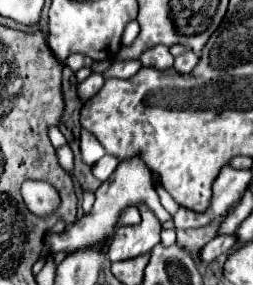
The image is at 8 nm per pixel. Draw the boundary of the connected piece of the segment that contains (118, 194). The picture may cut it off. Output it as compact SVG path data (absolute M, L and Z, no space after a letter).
M131 158L131 162L121 162L117 166L117 170L111 174L111 178L107 182L103 182L101 188L95 192L95 204L93 204L93 210L89 216L83 216L73 226L67 226L65 228L67 232L51 236L51 250L73 254L77 250L105 246L109 242L109 238L113 236L113 230L117 226L121 212L129 206L139 206L139 204L145 204L149 210L153 210L153 214L157 216L157 220L161 224L171 220L171 214L159 204L159 196L153 188L153 178L151 178L149 168L143 166L143 162L139 158Z

